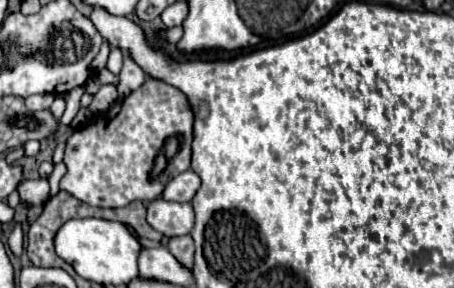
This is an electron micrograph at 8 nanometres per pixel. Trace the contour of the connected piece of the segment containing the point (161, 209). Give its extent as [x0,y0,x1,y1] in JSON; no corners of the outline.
[147,197,195,237]

